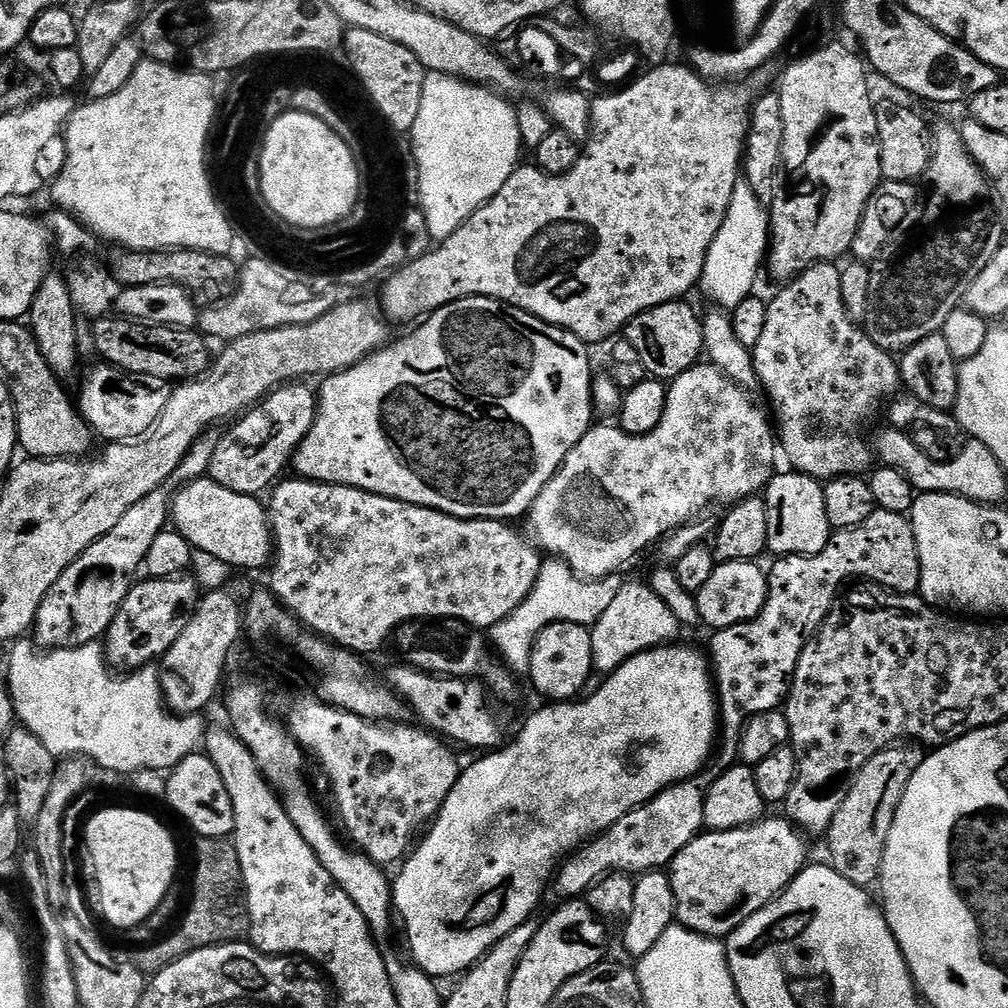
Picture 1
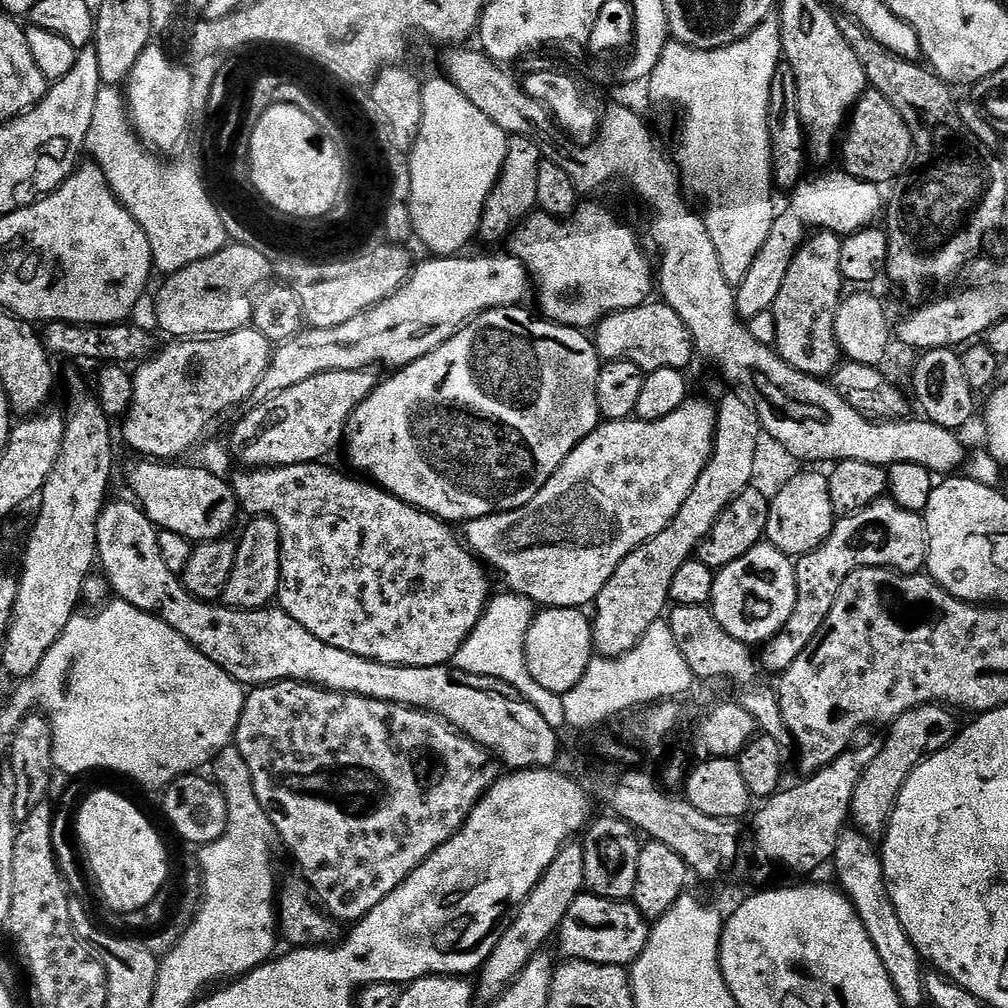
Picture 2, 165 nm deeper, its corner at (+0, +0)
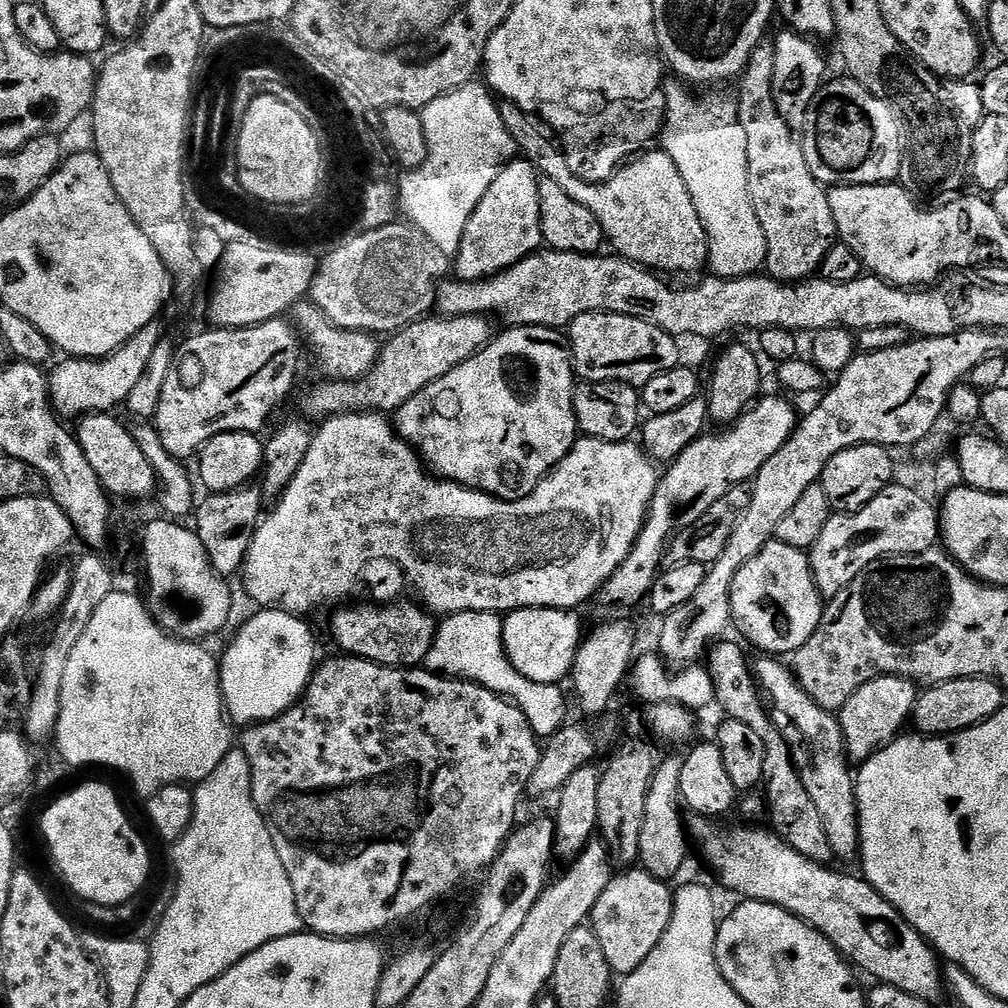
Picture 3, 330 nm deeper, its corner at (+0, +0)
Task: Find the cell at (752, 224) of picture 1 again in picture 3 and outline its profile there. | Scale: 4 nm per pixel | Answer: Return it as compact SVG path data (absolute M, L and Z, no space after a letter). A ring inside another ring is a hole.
M680 82L665 83L666 114L664 115L664 131L658 140L662 151L670 154L674 166L678 166L678 174L682 174L682 182L686 182L686 190L690 198L694 198L694 206L698 210L698 218L708 235L707 267L713 273L727 280L737 280L743 276L755 276L768 263L766 250L766 234L762 234L762 226L758 222L758 214L754 214L754 206L750 202L748 189L748 167L746 166L746 134L742 131L742 122L738 104L728 96L700 96L692 92L684 92L685 85Z

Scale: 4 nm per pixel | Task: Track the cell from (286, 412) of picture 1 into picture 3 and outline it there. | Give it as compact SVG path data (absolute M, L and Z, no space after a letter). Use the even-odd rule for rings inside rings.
M449 316L435 318L436 320L430 319L421 318L408 327L400 329L399 332L389 335L388 344L386 340L379 362L374 366L374 370L370 370L370 374L359 383L324 382L328 384L316 387L304 404L307 414L318 418L317 420L325 420L329 416L338 416L346 412L378 411L382 414L395 414L406 402L410 402L410 398L414 398L414 394L426 390L430 382L438 382L438 378L450 374L454 366L460 366L462 362L474 358L474 354L478 354L478 350L485 348L494 335L493 321L486 316Z

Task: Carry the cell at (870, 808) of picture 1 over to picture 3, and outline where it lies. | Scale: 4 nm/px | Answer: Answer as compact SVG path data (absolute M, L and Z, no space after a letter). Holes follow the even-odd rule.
M984 676L947 680L925 689L925 692L923 689L917 695L911 719L911 723L916 724L915 731L922 736L951 736L954 732L961 732L988 720L1006 704L1005 689L996 681L987 680Z

